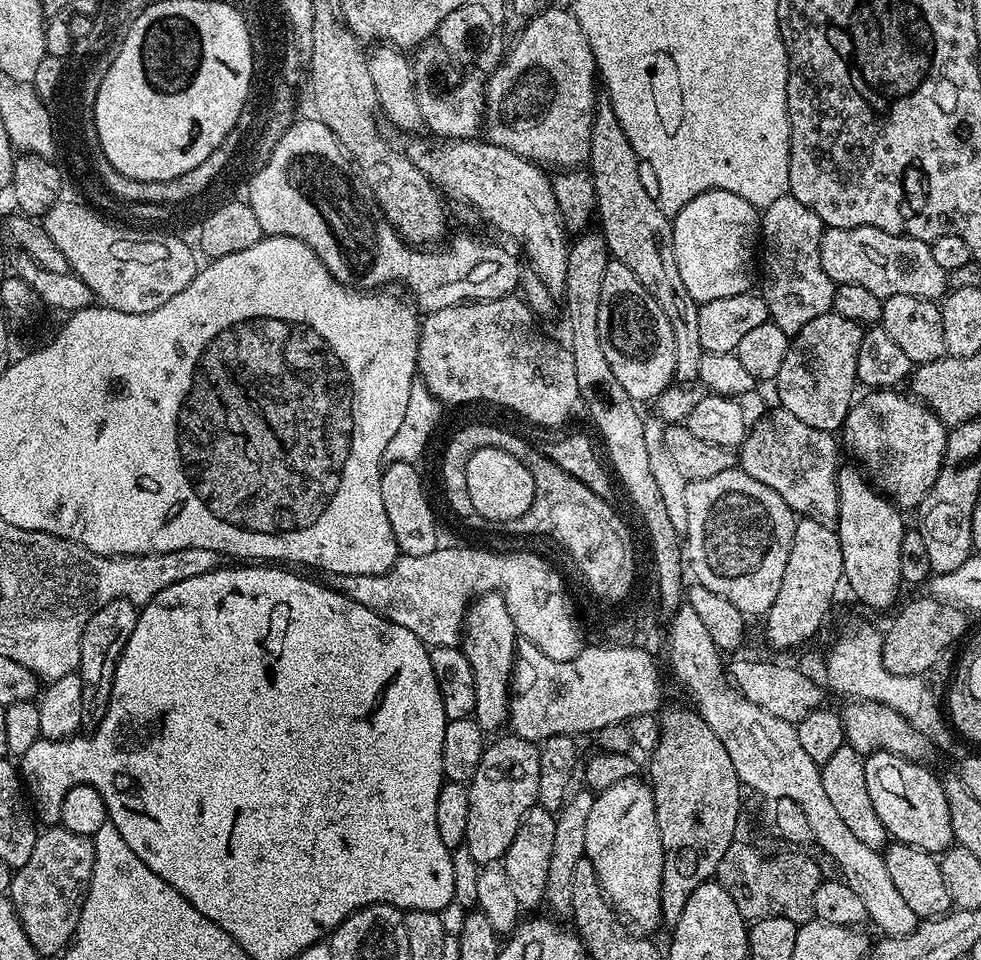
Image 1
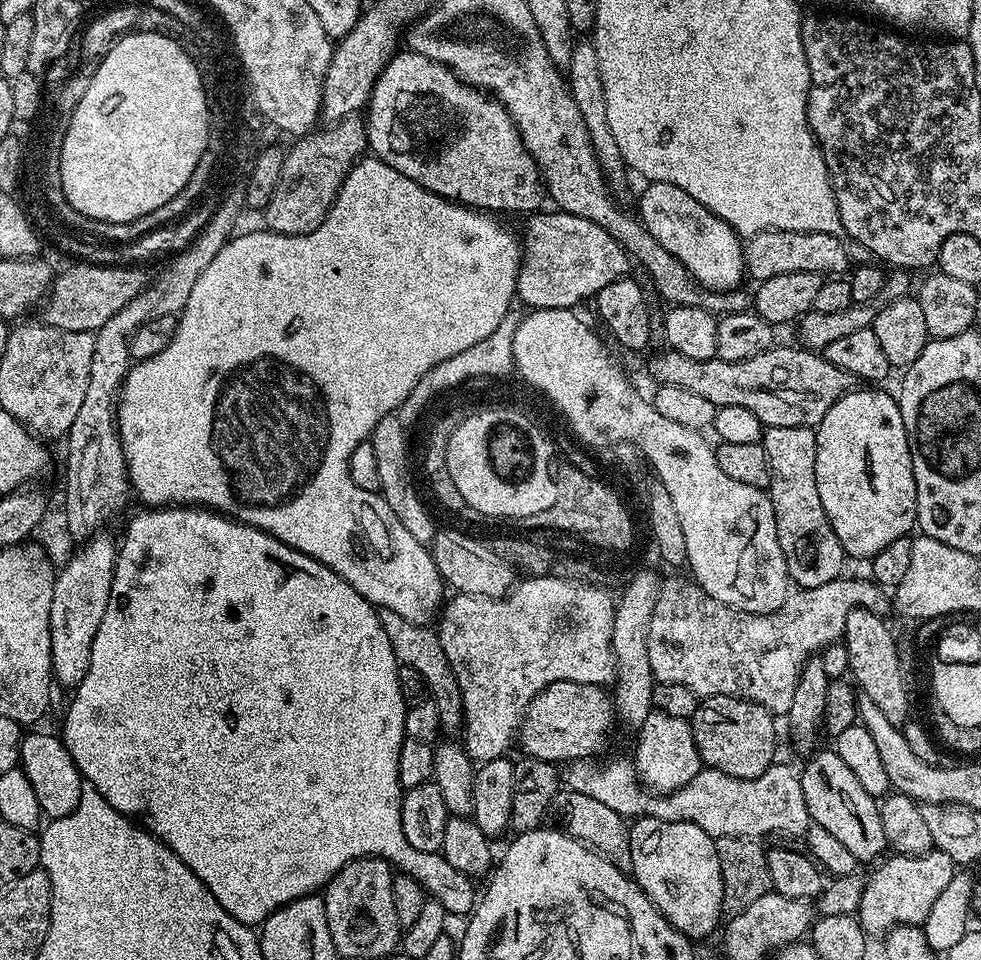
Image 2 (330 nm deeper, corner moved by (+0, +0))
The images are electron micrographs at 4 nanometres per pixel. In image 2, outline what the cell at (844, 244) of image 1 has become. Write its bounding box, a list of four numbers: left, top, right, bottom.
[743,228,850,282]

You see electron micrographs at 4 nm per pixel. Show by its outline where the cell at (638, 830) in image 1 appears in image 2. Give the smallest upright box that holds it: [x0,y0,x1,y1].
[635,710,702,794]

